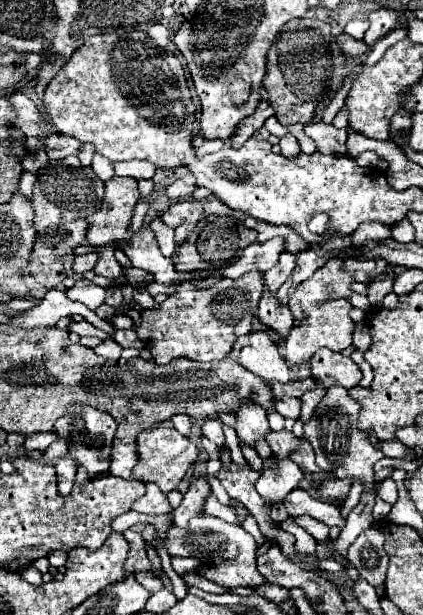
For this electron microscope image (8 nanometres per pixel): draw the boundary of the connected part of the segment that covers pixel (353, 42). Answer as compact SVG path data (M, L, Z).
M341 33L341 35L337 37L337 43L341 45L343 53L345 53L347 57L353 57L353 59L361 57L361 55L367 53L367 49L369 49L369 47L365 45L365 41L357 41L357 39L353 39L353 37L345 35L345 33Z

